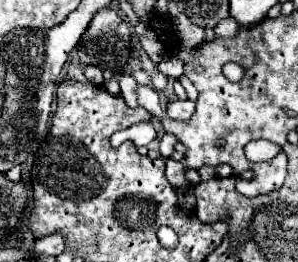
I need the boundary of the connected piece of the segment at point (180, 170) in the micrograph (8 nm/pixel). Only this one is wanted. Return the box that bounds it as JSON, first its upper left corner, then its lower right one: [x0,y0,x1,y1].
[166,157,188,189]

